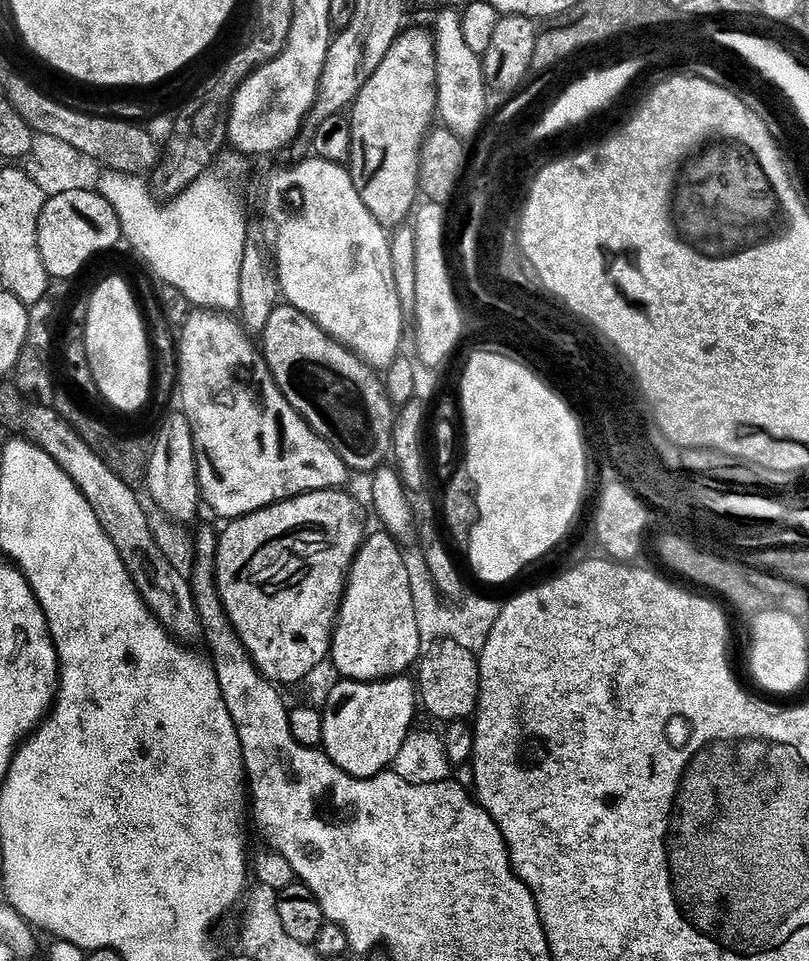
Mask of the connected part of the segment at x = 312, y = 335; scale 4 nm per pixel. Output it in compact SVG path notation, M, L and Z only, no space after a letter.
M287 302L281 303L274 310L274 314L270 314L270 322L266 322L262 337L262 355L286 402L294 406L298 415L323 440L332 441L334 450L348 463L353 473L372 474L389 459L392 452L394 405L389 400L381 377L351 350L324 333L311 316L302 314Z

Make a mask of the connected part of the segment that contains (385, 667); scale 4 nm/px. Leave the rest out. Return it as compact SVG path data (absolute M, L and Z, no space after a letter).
M387 531L376 532L367 537L364 543L360 545L360 550L356 554L355 560L352 561L352 569L348 571L348 582L344 589L344 599L340 601L340 611L336 617L336 626L332 630L332 647L330 649L331 663L336 663L336 668L341 673L341 677L350 680L382 680L390 676L405 673L408 667L415 665L422 655L422 645L418 630L418 619L414 614L413 595L410 594L409 571L406 570L405 563L402 562L401 545L395 544Z

